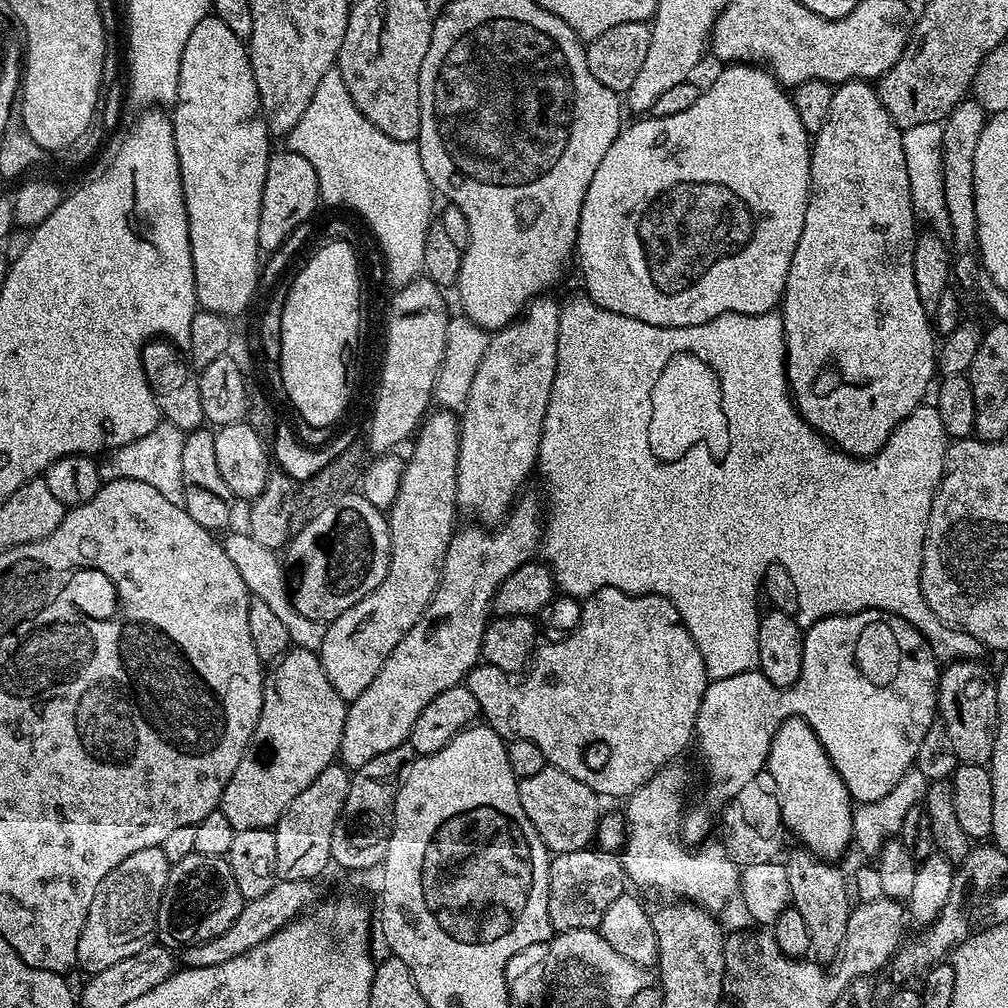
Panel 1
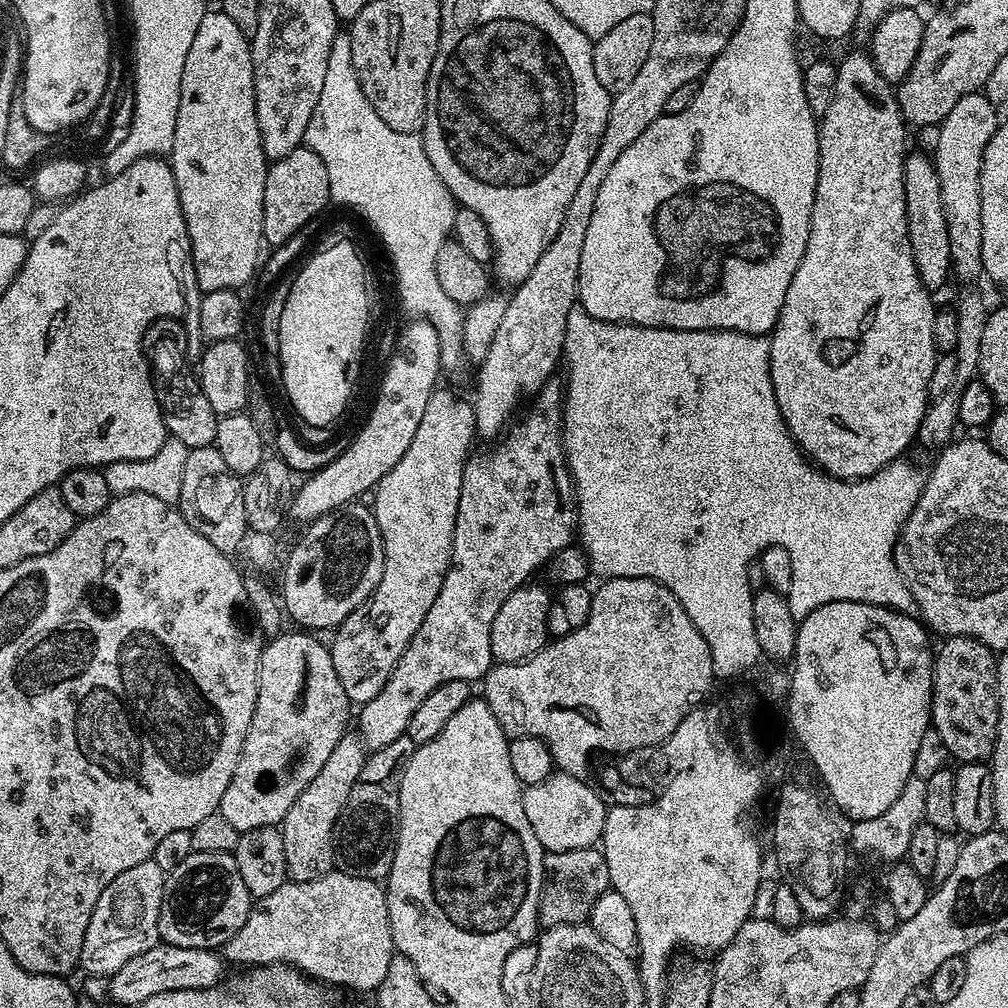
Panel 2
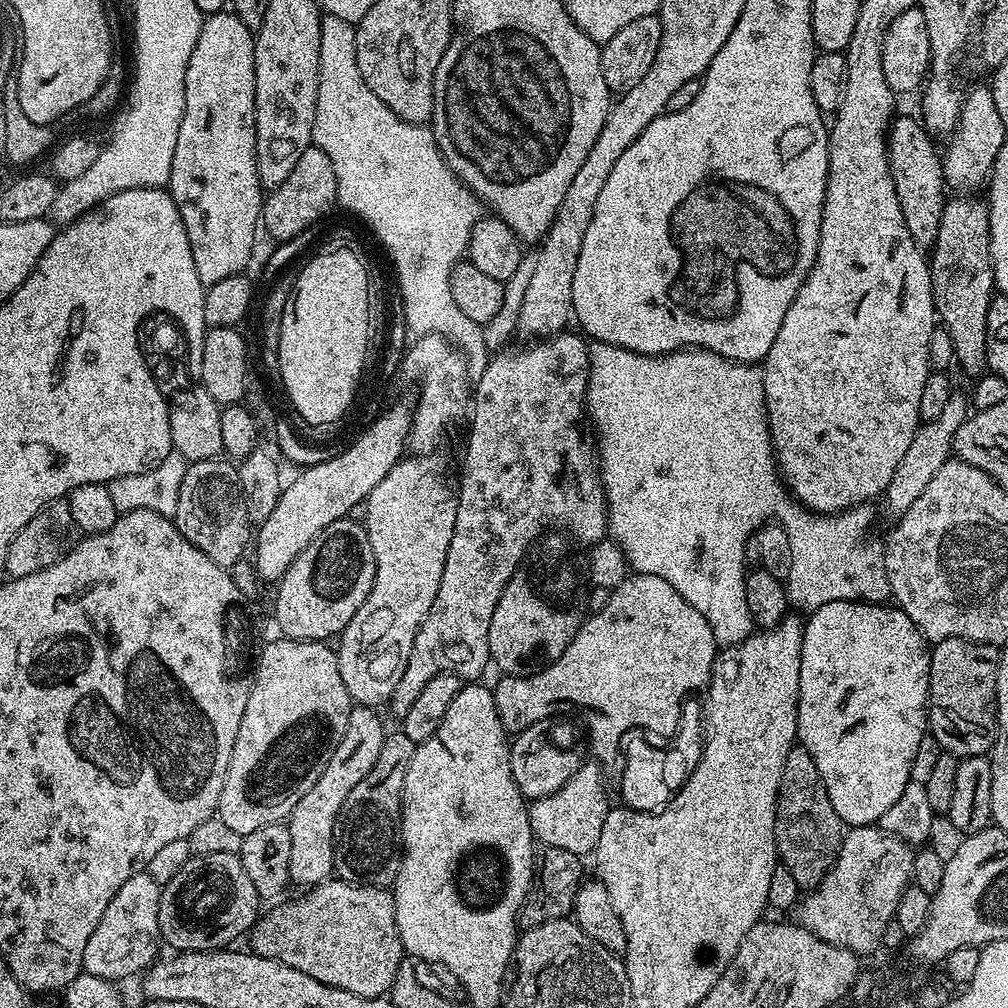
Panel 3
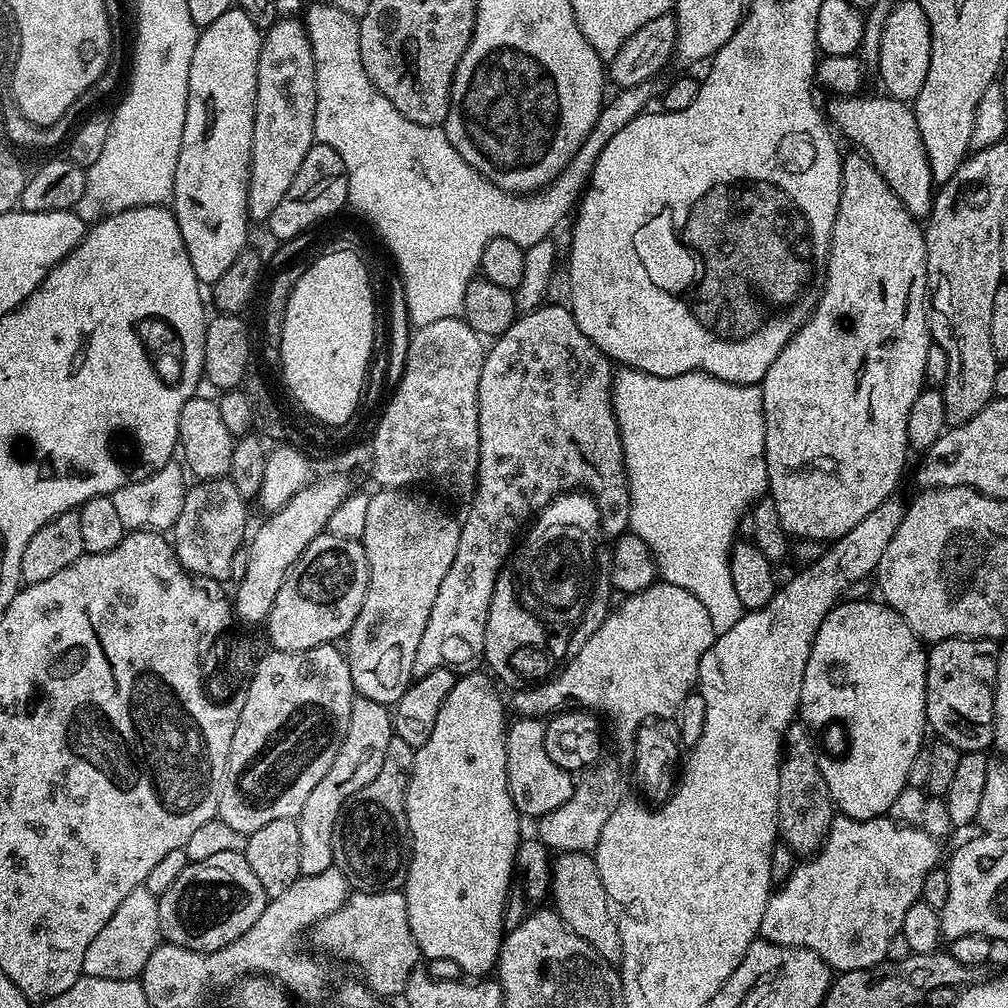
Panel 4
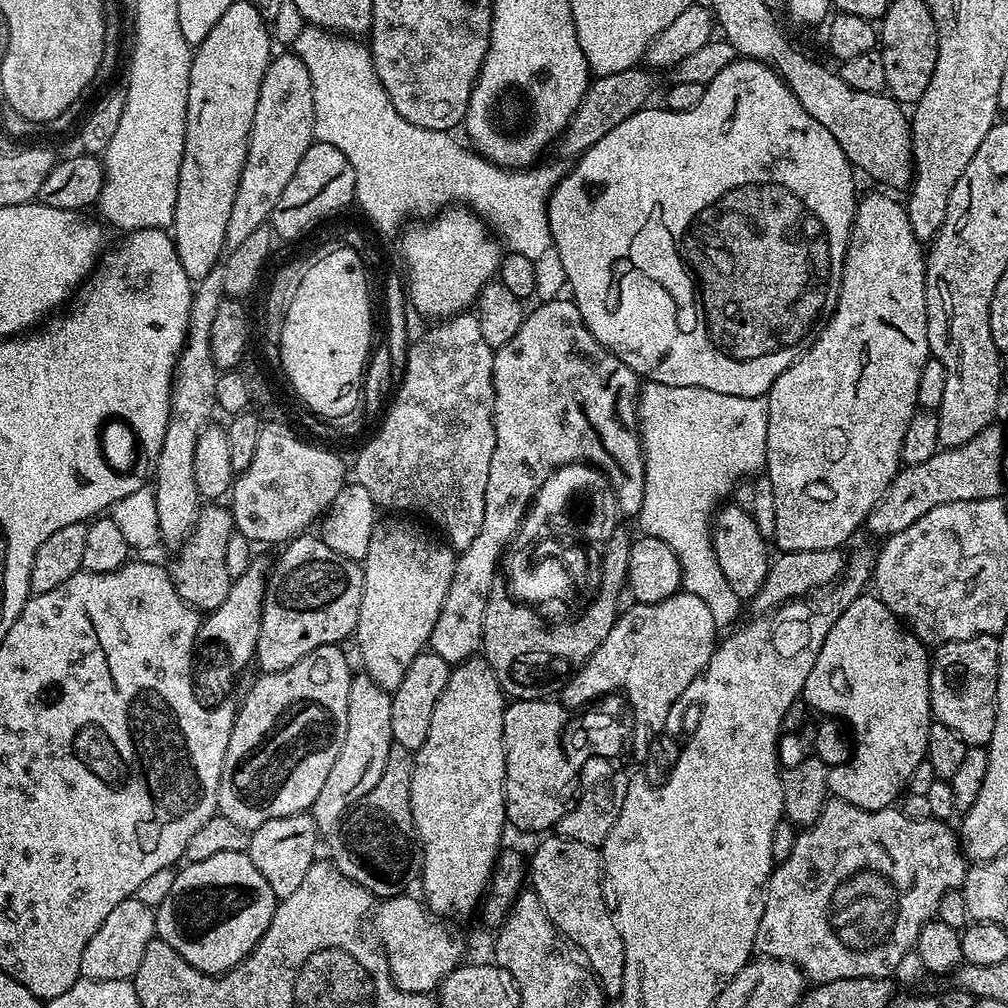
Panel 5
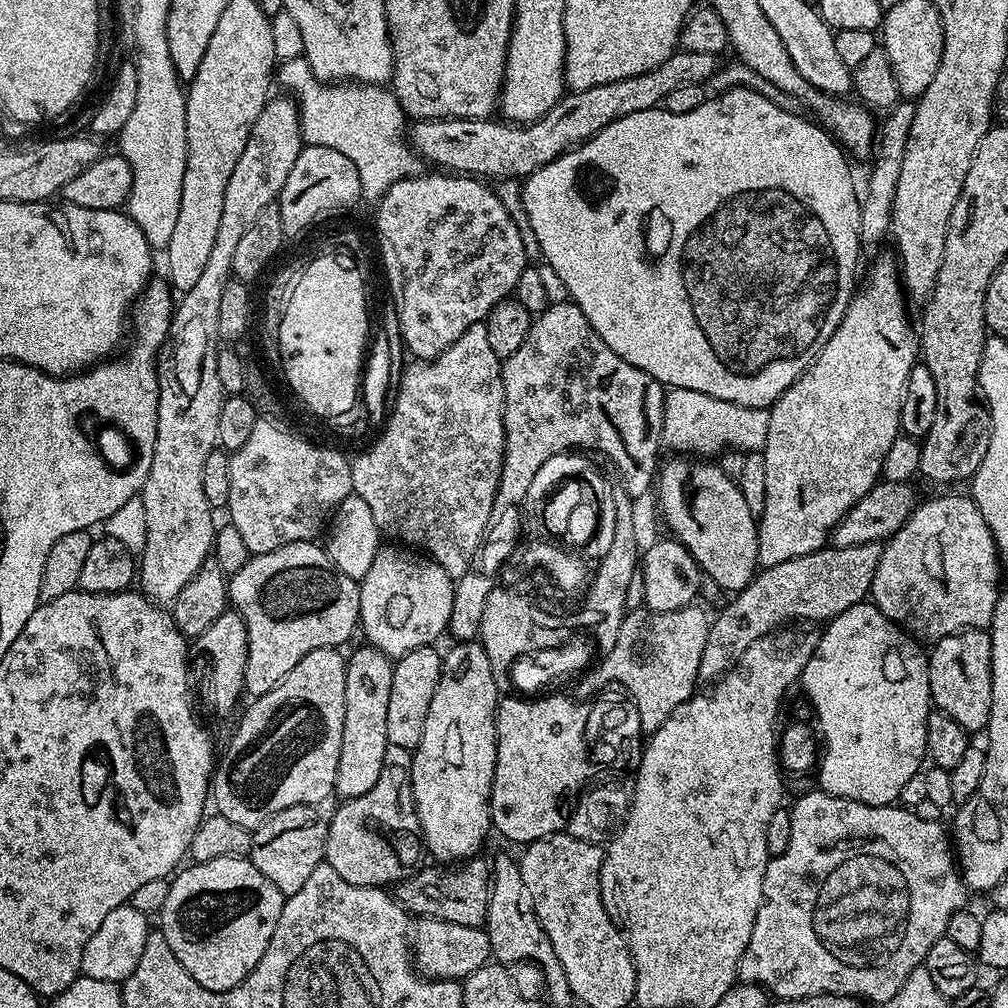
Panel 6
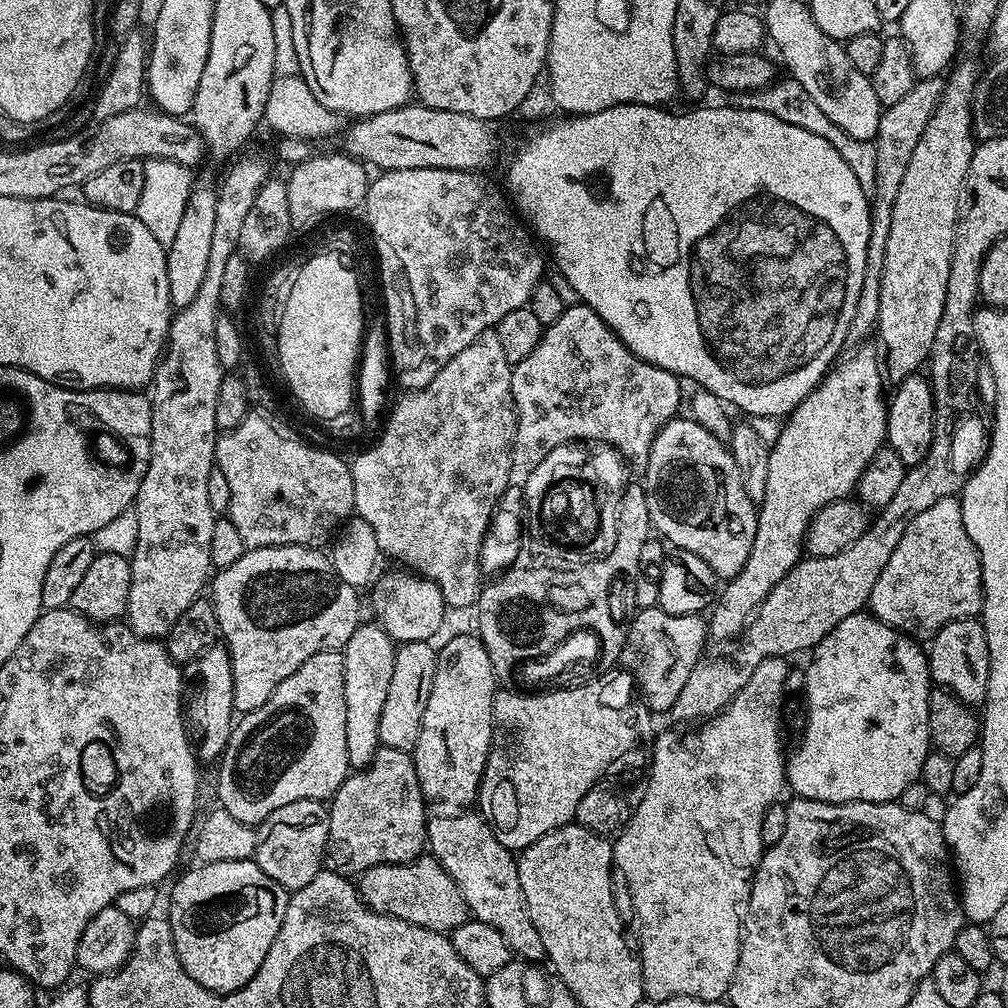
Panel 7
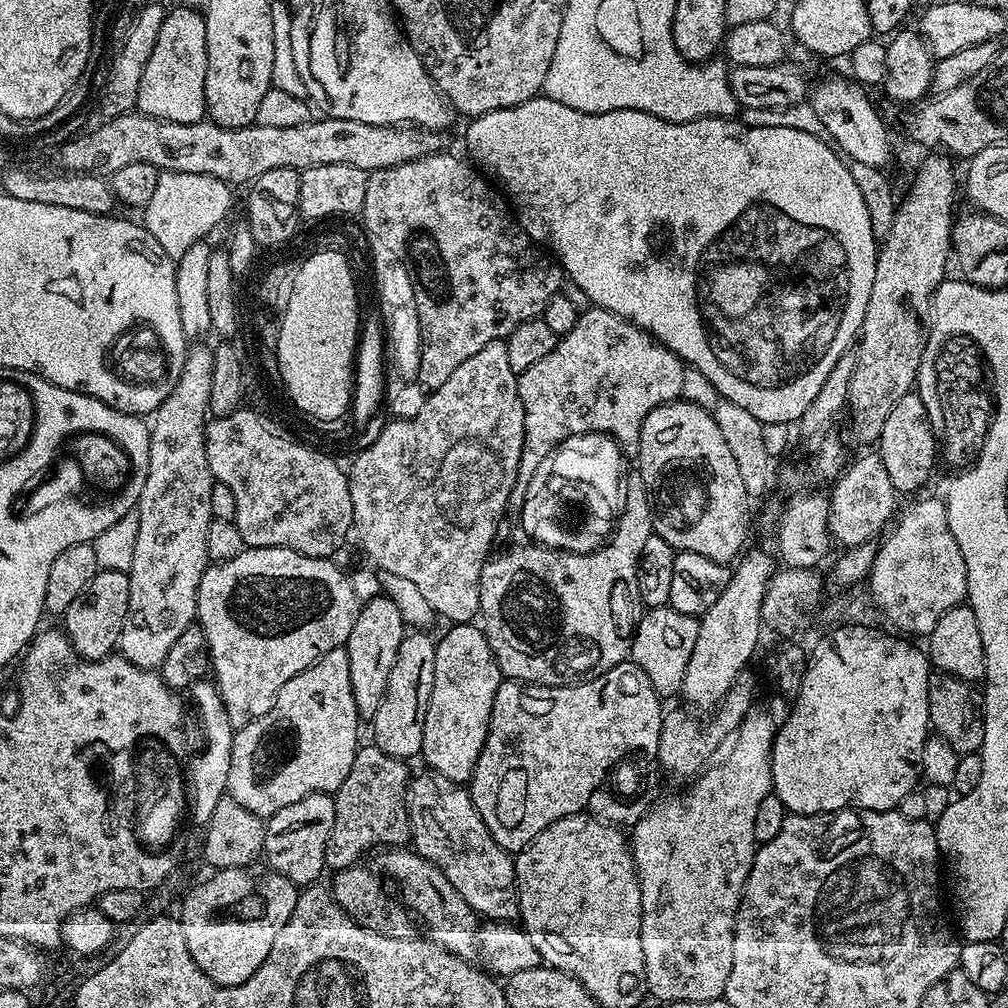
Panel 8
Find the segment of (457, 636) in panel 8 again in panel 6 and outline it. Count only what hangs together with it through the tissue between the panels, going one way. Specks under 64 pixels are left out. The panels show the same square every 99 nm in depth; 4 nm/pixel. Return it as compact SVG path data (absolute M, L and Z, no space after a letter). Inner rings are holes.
M476 640L456 642L451 646L453 648L442 656L438 690L434 690L434 698L430 698L422 742L412 753L412 793L420 819L422 844L427 851L428 848L432 851L436 862L464 862L475 857L492 828L492 811L488 809L488 803L496 765L498 703L494 670L490 670L490 658L486 658L486 650Z

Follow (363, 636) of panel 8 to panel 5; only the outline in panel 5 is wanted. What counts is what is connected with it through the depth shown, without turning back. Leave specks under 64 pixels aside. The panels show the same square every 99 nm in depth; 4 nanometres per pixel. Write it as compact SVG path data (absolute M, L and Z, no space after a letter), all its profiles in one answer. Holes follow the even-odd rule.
M366 674L353 675L346 706L346 734L342 738L338 758L334 758L334 766L330 766L330 775L326 777L322 791L318 793L318 798L314 798L310 809L317 833L335 833L345 812L363 796L370 794L374 786L378 786L378 778L382 778L382 770L386 770L386 758L390 758L394 743L390 730L391 705L391 692L378 686L378 682Z

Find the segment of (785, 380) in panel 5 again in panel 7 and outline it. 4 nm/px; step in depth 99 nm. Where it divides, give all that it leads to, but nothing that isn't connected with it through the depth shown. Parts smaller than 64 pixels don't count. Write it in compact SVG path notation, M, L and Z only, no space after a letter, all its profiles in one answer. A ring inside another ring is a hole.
M857 347L851 353L853 356L845 355L839 362L833 364L820 385L806 398L802 398L798 407L788 413L781 423L778 442L770 447L766 494L756 513L754 546L750 546L750 558L746 558L746 566L742 566L739 574L723 585L724 589L723 587L719 589L711 605L712 617L709 615L706 620L706 632L711 639L713 636L716 640L735 641L739 637L748 627L749 620L766 598L766 594L770 594L770 590L774 590L774 586L782 582L782 578L786 578L789 570L796 565L796 561L801 559L808 527L816 512L835 500L849 499L856 491L856 483L862 478L862 470L870 466L870 458L874 458L874 454L878 454L878 450L885 447L888 438L886 388L884 392L886 380L882 375L882 364L878 359L877 349L868 347Z

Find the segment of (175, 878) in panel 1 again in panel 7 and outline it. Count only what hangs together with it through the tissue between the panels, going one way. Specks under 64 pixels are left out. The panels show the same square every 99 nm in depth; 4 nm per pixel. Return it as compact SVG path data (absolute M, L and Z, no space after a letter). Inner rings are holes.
M255 859L238 862L214 862L195 866L172 888L172 897L168 900L166 918L174 934L174 950L190 978L206 990L225 993L237 992L254 974L258 966L270 954L274 938L286 918L286 906L290 895L289 889L283 888L274 878L270 878L256 864Z

